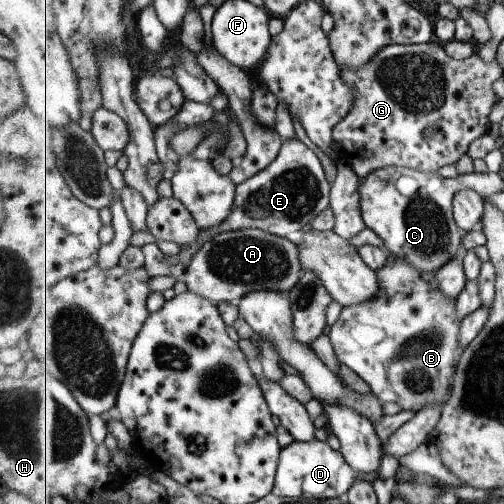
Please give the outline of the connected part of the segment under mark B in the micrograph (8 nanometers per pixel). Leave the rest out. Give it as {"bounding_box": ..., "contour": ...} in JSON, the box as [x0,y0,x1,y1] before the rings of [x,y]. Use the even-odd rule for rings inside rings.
{"bounding_box":[328,253,466,413],"contour":[[[388,253],[388,255],[389,260],[387,260],[387,264],[385,264],[381,270],[377,270],[380,286],[377,296],[375,296],[373,300],[369,300],[369,302],[345,306],[339,320],[331,326],[328,335],[330,336],[331,344],[333,344],[333,350],[335,350],[335,354],[337,354],[340,362],[345,364],[345,366],[349,366],[349,368],[354,370],[363,380],[366,380],[380,401],[383,403],[397,403],[403,408],[403,411],[418,413],[427,406],[429,408],[435,408],[435,406],[443,405],[450,396],[458,362],[460,361],[463,351],[466,349],[465,346],[459,344],[459,334],[461,334],[463,318],[457,316],[457,298],[449,298],[449,296],[445,296],[445,294],[439,290],[437,276],[434,276],[435,272],[419,272],[419,270],[411,268],[405,258],[397,258],[397,256],[393,256],[393,254],[390,253]]]}

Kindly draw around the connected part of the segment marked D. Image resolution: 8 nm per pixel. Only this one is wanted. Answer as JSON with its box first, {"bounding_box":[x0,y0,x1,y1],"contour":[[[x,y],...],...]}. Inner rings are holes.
{"bounding_box":[273,440,379,499],"contour":[[[295,440],[293,444],[282,448],[273,494],[279,498],[345,499],[345,495],[357,480],[366,480],[369,484],[373,484],[379,478],[378,473],[365,474],[365,472],[355,470],[347,462],[343,453],[333,450],[327,442]]]}

